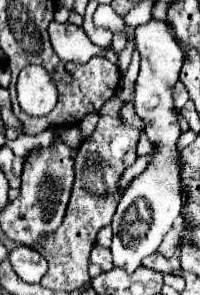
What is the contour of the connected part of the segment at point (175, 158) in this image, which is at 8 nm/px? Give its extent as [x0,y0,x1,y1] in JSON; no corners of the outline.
[111,19,183,273]

